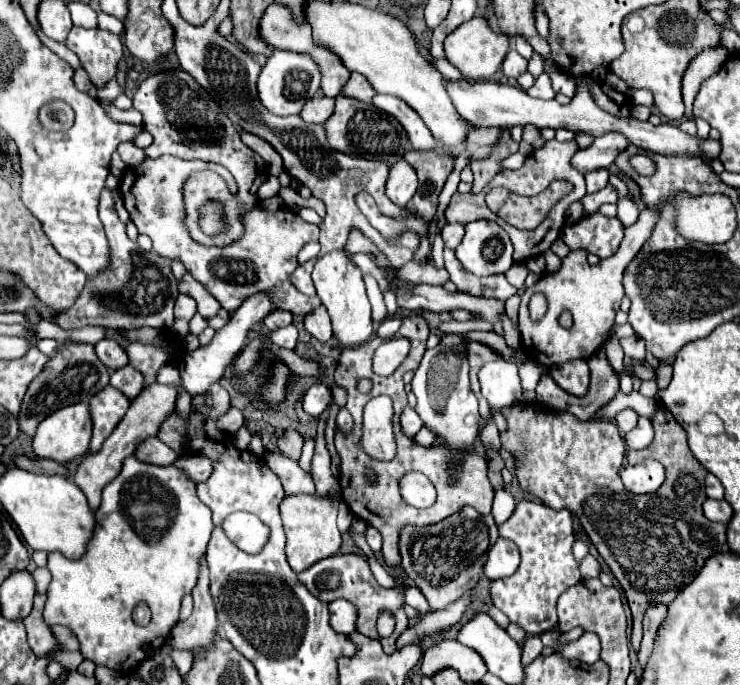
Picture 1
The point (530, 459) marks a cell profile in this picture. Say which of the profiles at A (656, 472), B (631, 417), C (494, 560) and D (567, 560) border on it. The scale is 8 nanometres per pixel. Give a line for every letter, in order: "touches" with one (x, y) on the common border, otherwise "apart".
A: touches (656, 461)
B: touches (618, 428)
C: apart
D: touches (557, 509)

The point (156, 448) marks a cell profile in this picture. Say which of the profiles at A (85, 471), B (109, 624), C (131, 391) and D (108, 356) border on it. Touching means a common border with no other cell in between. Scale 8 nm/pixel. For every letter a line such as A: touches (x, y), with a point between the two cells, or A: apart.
A: touches (142, 442)
B: touches (151, 463)
C: apart
D: apart

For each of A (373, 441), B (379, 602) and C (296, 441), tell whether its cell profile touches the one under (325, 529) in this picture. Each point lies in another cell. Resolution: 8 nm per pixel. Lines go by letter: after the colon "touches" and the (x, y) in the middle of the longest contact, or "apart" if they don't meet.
A: apart
B: touches (317, 561)
C: apart

